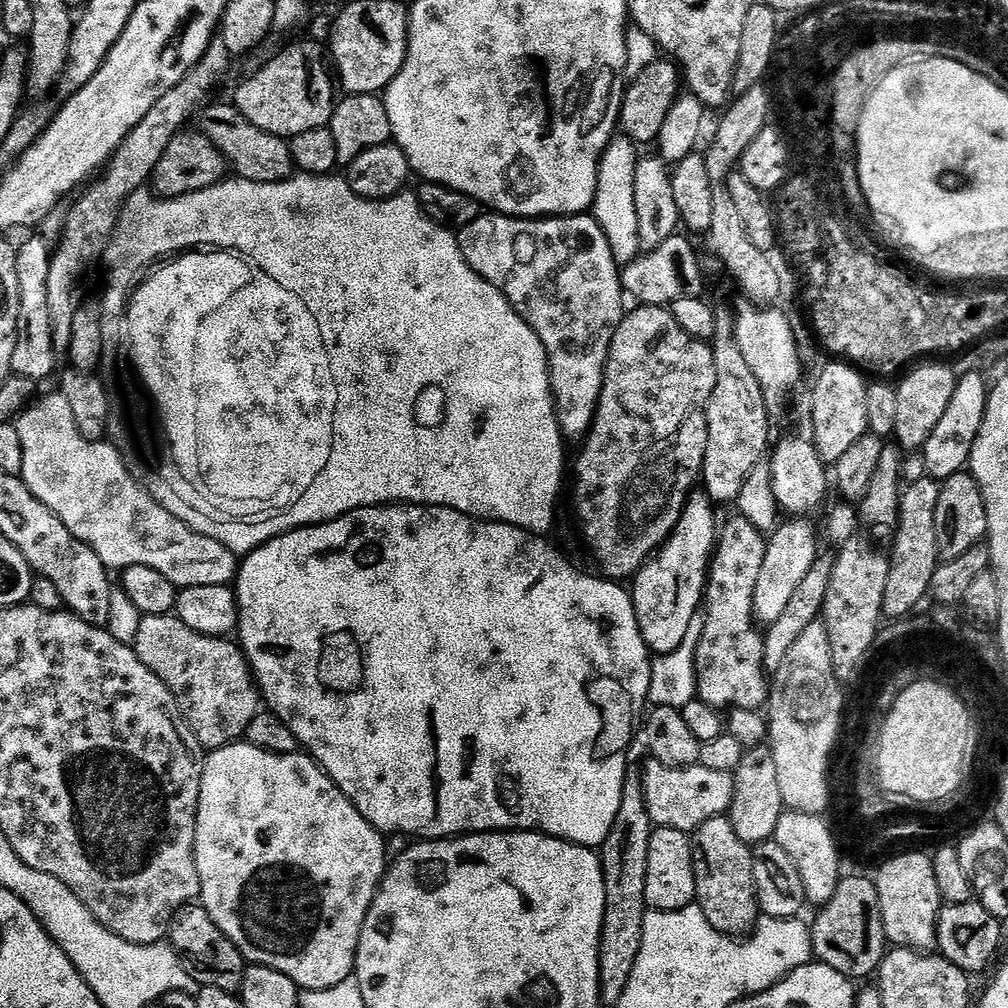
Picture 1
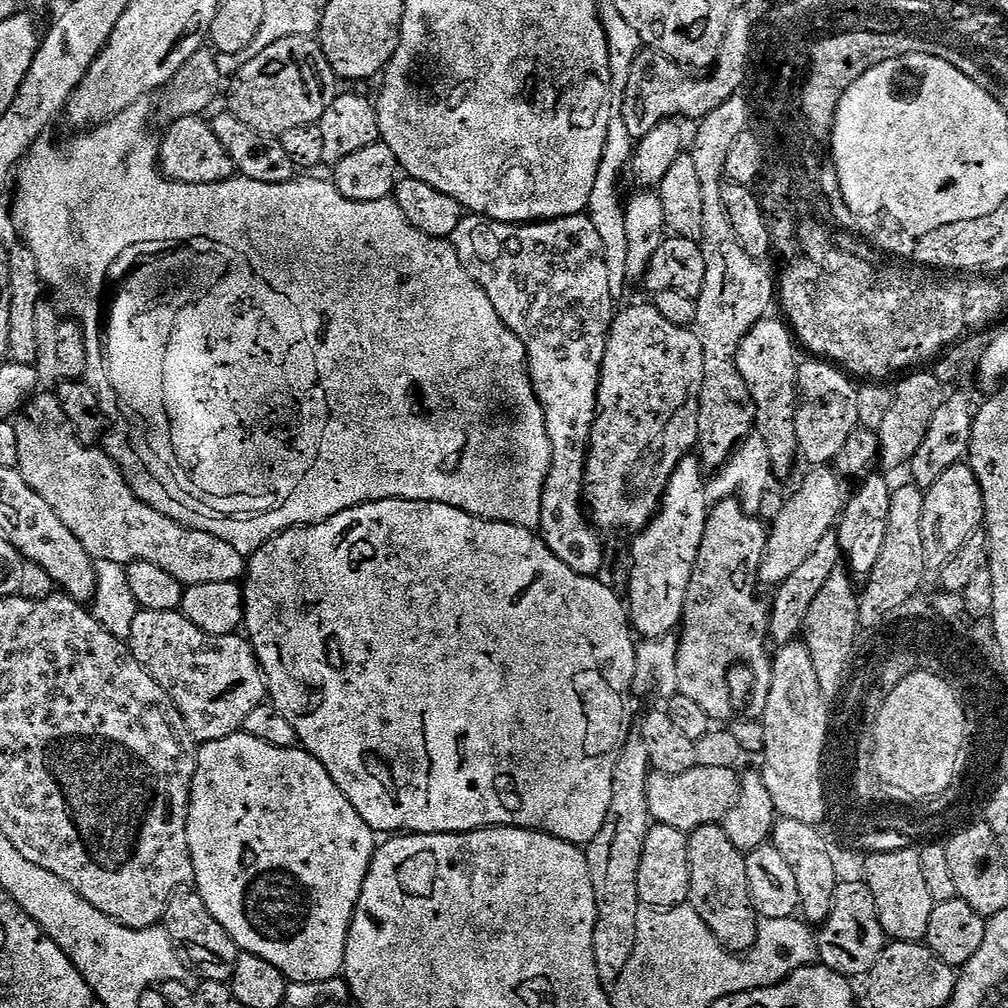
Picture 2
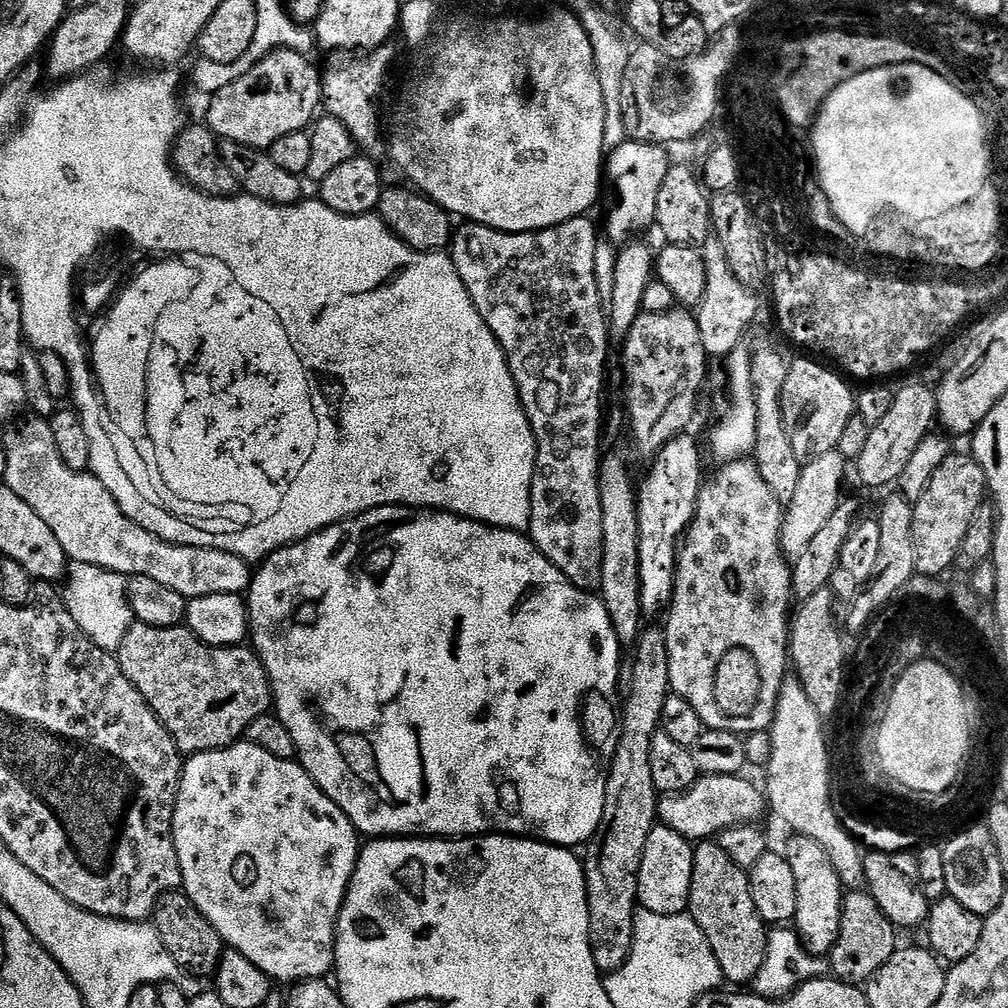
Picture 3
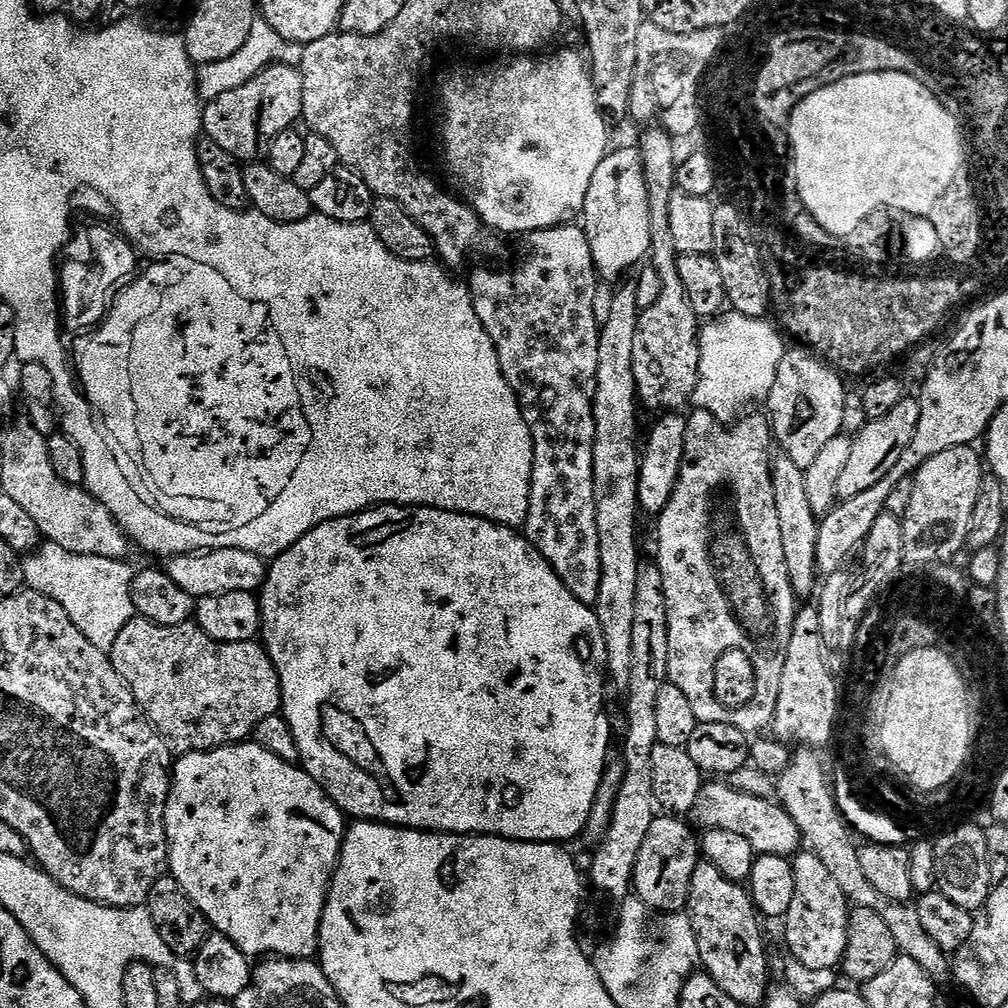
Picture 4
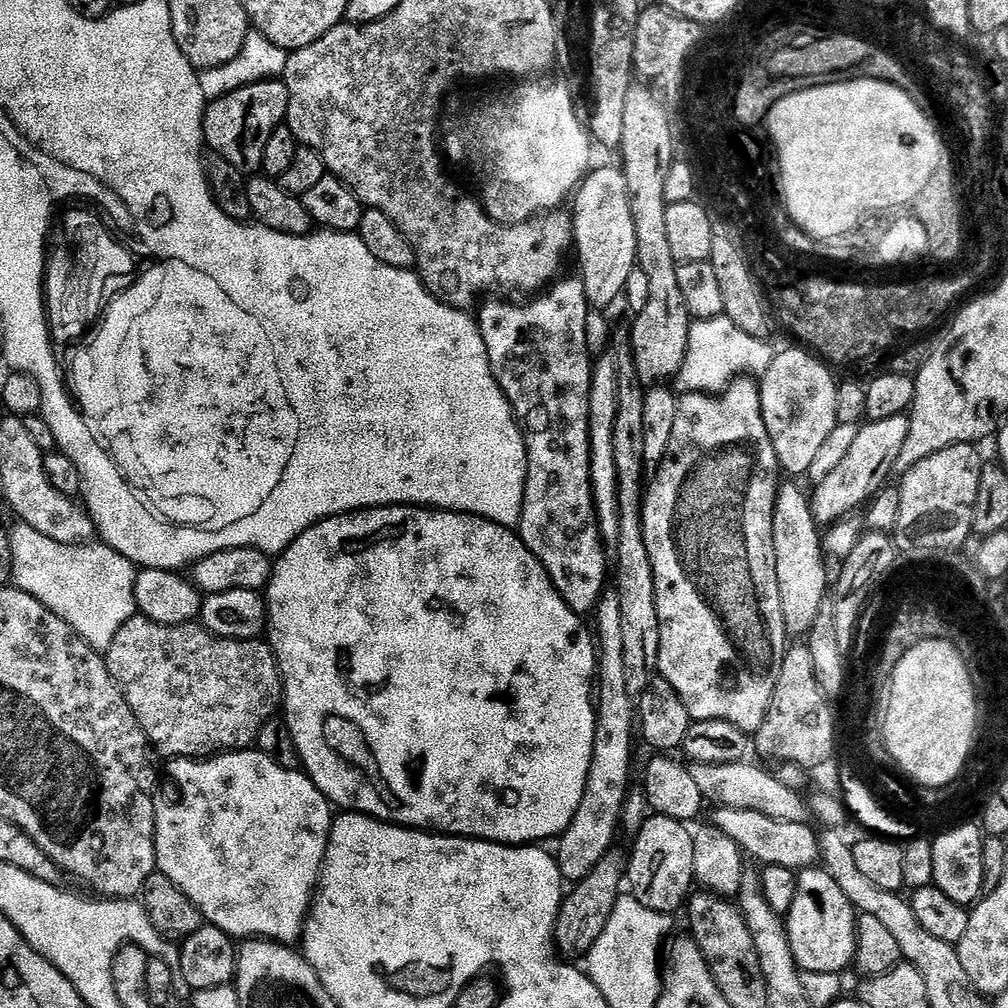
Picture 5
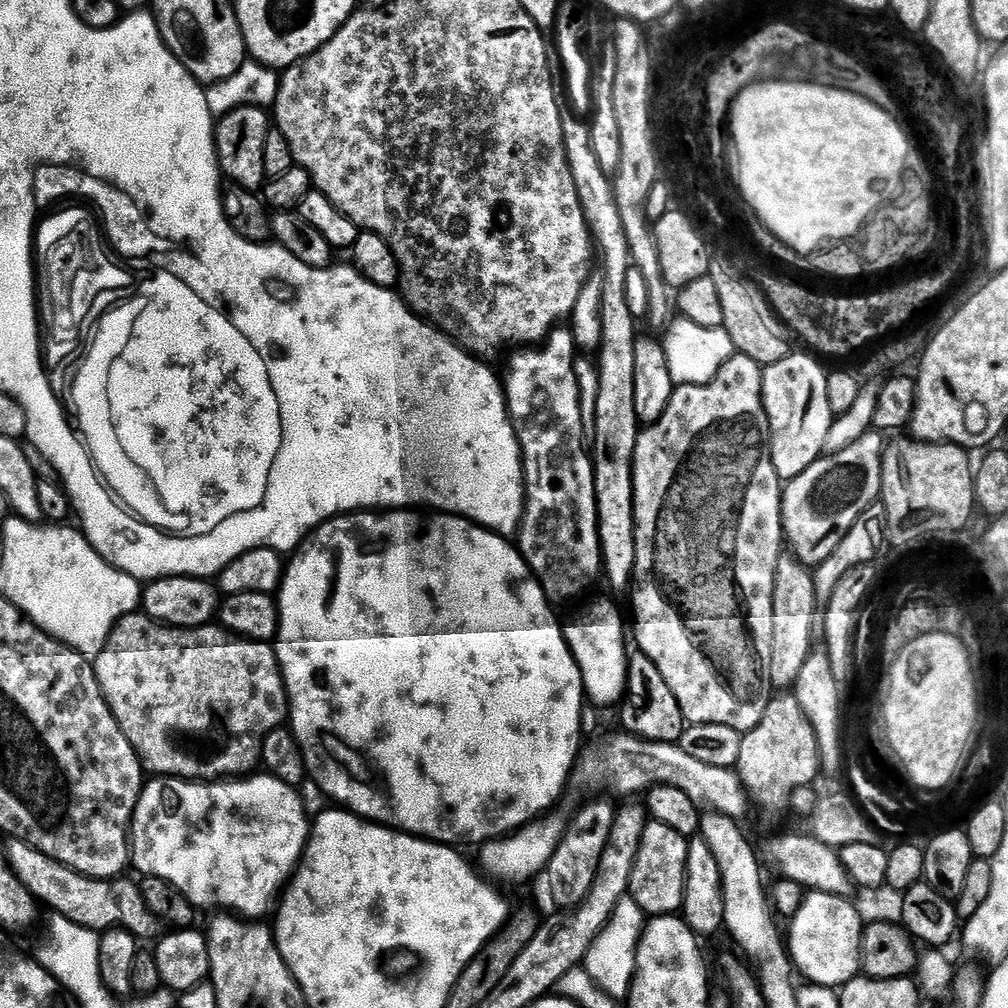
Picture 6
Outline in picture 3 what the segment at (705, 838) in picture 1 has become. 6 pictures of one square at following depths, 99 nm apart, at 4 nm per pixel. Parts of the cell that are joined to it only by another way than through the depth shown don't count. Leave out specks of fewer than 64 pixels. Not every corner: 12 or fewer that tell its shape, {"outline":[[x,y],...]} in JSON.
{"outline":[[715,839],[692,857],[688,912],[721,977],[752,984],[769,929],[749,873]]}

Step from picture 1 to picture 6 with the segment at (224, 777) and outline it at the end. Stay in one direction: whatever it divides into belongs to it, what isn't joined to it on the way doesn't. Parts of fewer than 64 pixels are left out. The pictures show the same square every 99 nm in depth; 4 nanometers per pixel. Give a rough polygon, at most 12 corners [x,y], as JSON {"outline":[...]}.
{"outline":[[275,774],[157,775],[144,872],[264,918],[313,833]]}

